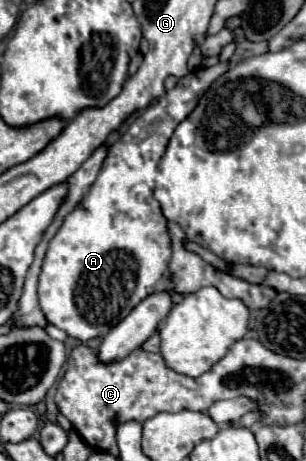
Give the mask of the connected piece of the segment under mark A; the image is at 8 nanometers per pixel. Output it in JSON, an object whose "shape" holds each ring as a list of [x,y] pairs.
{"shape":[[[227,60],[183,76],[173,90],[167,90],[165,96],[137,114],[135,122],[111,146],[97,180],[49,242],[39,274],[39,306],[49,324],[87,342],[105,336],[145,296],[155,292],[155,284],[167,272],[171,260],[167,218],[151,194],[157,162],[177,124],[195,110],[201,94],[229,66]]]}

